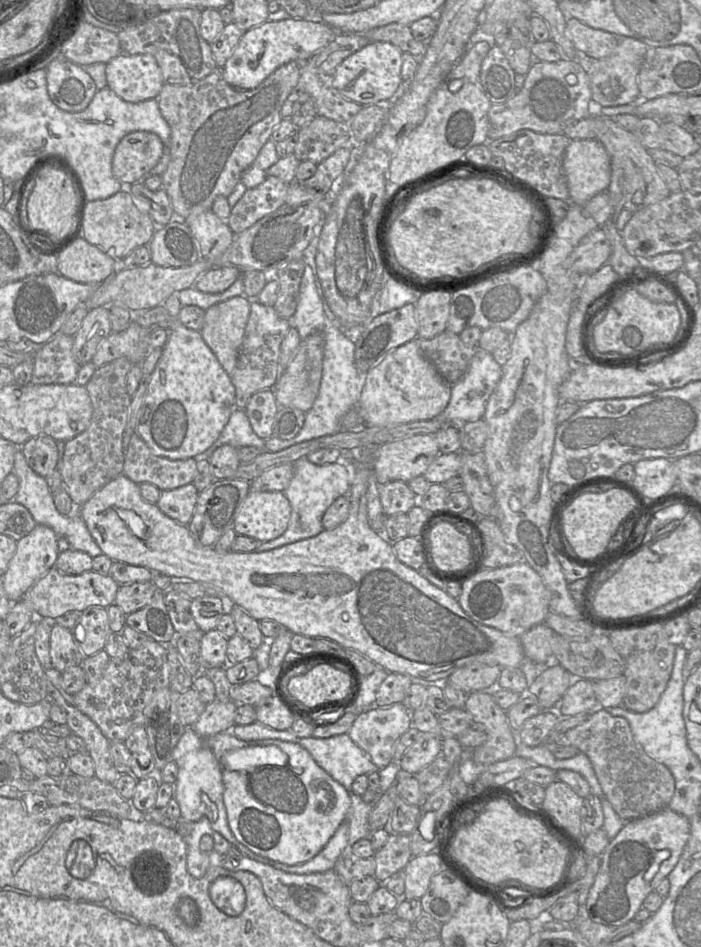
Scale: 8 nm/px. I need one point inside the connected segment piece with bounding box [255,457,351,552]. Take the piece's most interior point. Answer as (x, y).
(313, 488)

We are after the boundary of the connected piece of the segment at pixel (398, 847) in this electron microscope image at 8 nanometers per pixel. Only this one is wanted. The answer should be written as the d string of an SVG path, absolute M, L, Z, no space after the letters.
M391 834L385 845L374 854L376 864L374 872L375 878L381 884L384 884L394 873L403 870L412 857L410 835Z

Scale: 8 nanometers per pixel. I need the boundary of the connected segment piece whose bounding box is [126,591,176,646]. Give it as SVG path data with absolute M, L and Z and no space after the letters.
M157 591L146 606L127 614L126 625L166 646L173 644L176 638L163 591Z

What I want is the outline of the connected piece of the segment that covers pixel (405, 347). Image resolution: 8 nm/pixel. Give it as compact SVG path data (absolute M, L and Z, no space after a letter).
M411 340L394 350L364 376L358 407L366 426L385 426L430 420L441 414L451 398L452 385L422 354L417 341Z

